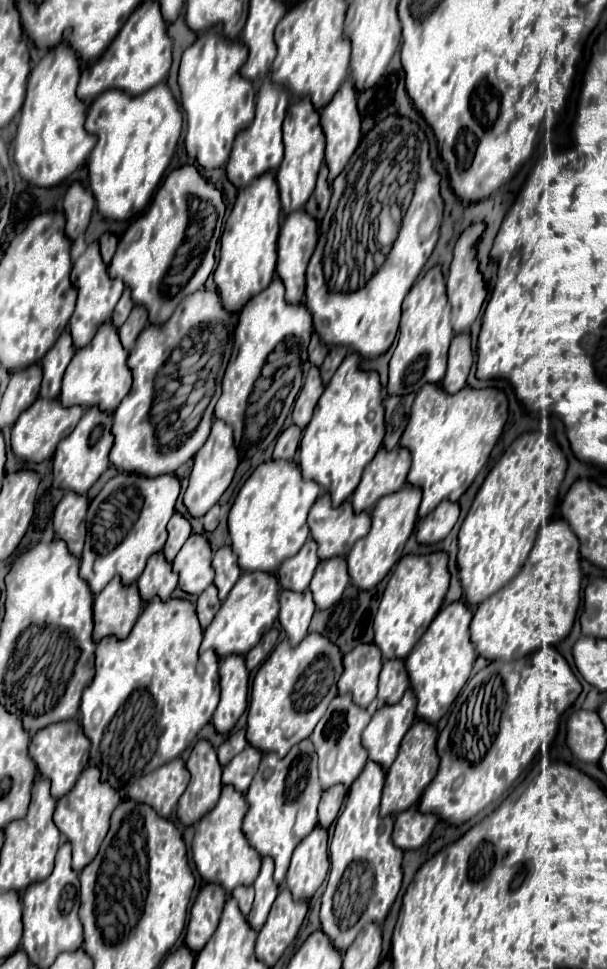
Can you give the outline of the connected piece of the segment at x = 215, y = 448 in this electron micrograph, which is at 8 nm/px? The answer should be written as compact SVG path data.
M216 419L206 443L202 445L202 449L194 457L190 483L188 483L188 489L184 493L184 505L192 517L204 517L208 513L208 509L218 503L218 499L222 497L222 493L230 487L230 483L234 479L238 463L240 463L240 457L238 457L238 451L234 447L232 429L224 421Z

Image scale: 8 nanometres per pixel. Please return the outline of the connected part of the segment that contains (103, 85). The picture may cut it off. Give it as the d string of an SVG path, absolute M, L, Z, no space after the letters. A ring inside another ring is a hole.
M144 1L126 21L118 37L112 41L104 57L88 67L88 77L80 79L78 97L90 105L100 93L108 89L120 89L128 95L140 95L154 85L166 81L172 65L172 41L166 35L166 21L156 1Z

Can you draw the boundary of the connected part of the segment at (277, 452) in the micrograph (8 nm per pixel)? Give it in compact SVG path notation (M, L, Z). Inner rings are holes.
M292 425L288 427L276 441L276 447L274 447L274 459L286 459L286 461L294 461L294 455L296 455L296 449L300 445L300 439L302 439L302 429Z

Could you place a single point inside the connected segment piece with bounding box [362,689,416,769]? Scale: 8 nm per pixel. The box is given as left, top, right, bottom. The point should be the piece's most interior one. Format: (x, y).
(382, 737)

